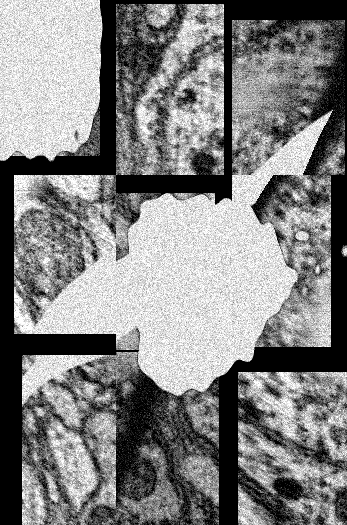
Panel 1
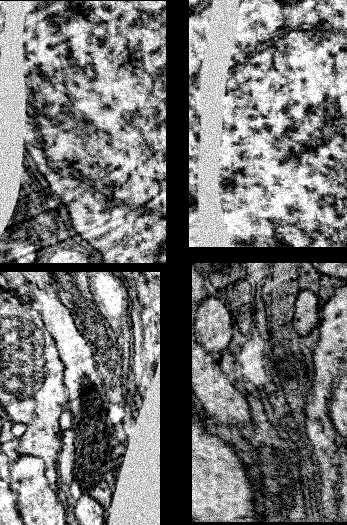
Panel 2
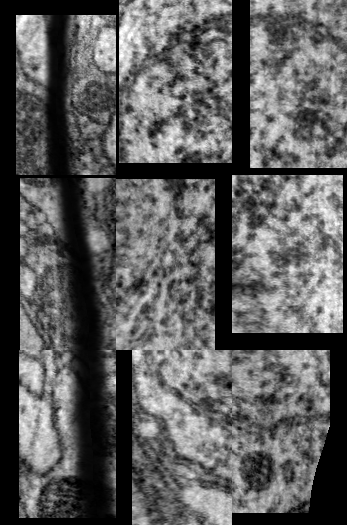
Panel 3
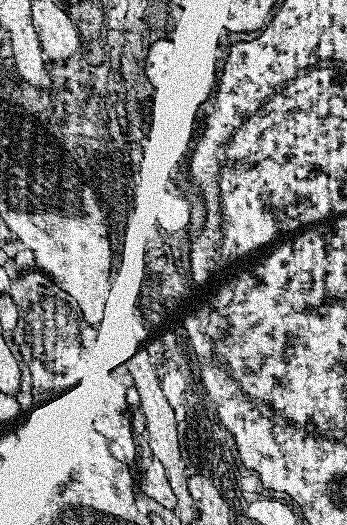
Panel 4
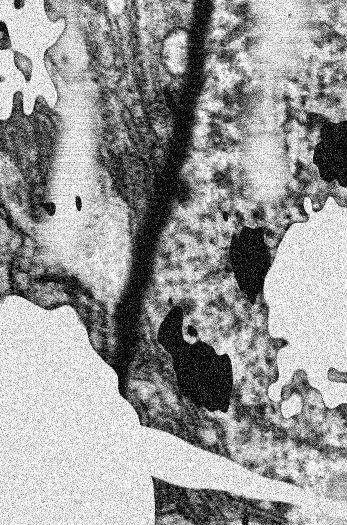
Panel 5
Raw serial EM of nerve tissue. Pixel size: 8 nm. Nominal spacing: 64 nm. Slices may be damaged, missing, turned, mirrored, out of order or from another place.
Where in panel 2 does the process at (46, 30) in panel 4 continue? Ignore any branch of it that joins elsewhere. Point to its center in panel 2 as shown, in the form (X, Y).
(212, 323)

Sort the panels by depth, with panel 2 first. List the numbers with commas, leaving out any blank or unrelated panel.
2, 1, 5, 3, 4

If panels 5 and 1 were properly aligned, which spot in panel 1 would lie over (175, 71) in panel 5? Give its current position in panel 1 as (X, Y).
(153, 27)

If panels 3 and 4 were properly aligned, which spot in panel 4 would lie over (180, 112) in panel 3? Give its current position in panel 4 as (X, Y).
(272, 157)

